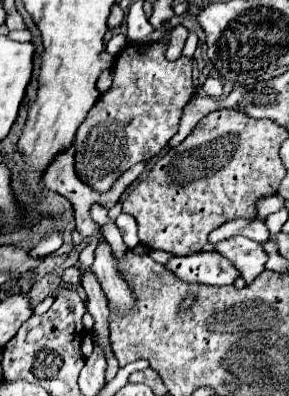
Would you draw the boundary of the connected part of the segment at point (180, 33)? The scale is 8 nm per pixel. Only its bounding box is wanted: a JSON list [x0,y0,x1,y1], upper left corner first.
[166,24,188,60]

